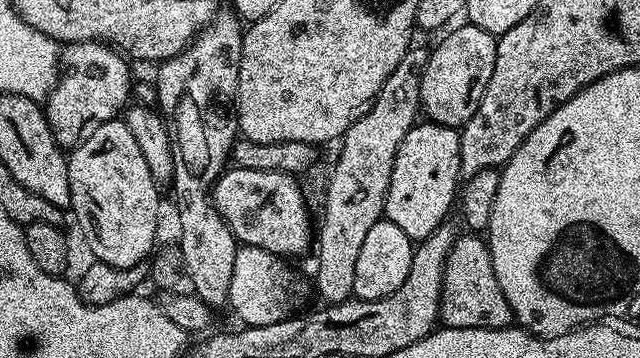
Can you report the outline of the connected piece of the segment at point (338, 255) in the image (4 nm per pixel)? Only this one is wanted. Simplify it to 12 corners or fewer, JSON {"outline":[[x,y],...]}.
{"outline":[[410,47],[340,138],[315,233],[325,305],[353,297],[419,121],[428,48]]}

